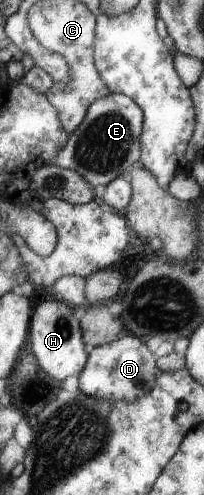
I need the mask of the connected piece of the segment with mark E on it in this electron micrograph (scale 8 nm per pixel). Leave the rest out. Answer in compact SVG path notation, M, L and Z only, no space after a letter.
M111 92L88 107L87 117L80 123L79 129L70 133L71 137L68 139L67 145L49 164L76 171L93 188L96 185L108 186L114 179L126 176L140 159L140 153L143 150L140 147L140 135L143 133L144 124L144 110L132 96Z

